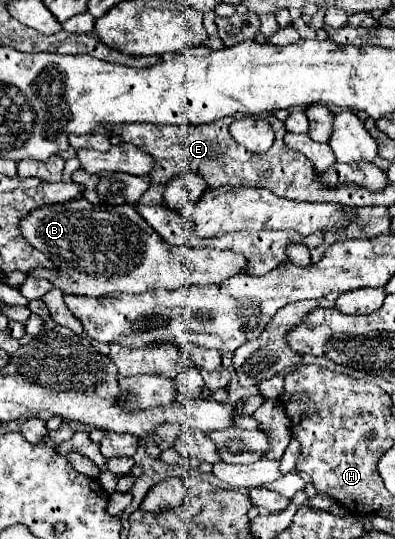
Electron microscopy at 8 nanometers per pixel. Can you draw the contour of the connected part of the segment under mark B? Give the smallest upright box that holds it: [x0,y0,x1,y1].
[20,198,246,296]

